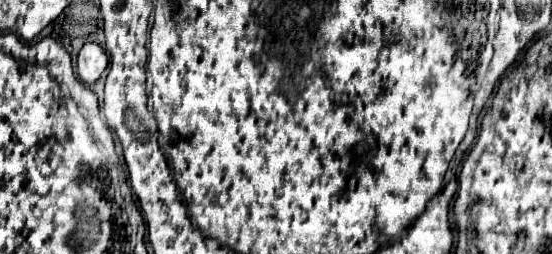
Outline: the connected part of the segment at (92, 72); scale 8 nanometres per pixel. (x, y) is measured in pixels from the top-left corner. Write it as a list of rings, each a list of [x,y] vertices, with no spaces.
[[[85,43],[81,47],[77,59],[77,73],[83,83],[93,85],[101,77],[107,65],[109,65],[109,57],[97,43]]]

